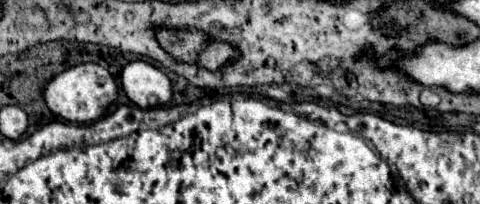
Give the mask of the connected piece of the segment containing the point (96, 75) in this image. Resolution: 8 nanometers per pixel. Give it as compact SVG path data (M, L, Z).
M82 63L56 75L44 91L44 101L54 115L60 115L66 121L92 123L102 117L102 113L116 99L116 95L118 95L118 87L112 75L104 67L96 63Z

